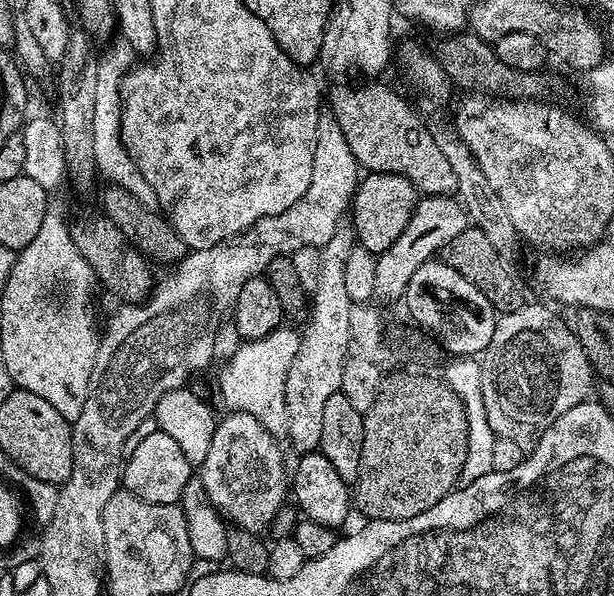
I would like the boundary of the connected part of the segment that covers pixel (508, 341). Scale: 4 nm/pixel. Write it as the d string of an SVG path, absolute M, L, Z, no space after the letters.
M525 303L518 311L499 314L494 327L494 339L490 339L490 347L486 347L479 358L480 390L484 414L495 431L497 438L510 439L510 443L518 443L525 451L530 451L540 442L545 433L570 407L578 407L578 403L589 400L593 396L592 364L576 337L575 328L568 325L552 309L544 305Z

